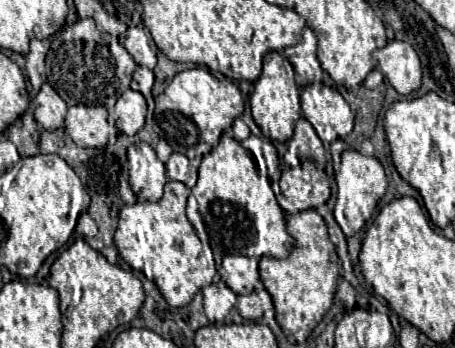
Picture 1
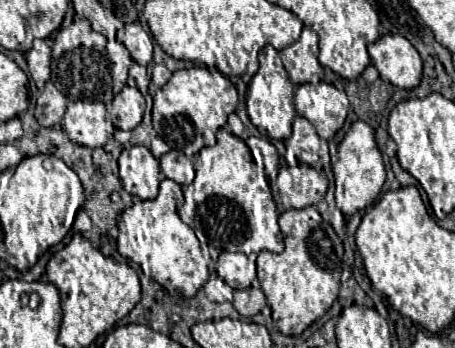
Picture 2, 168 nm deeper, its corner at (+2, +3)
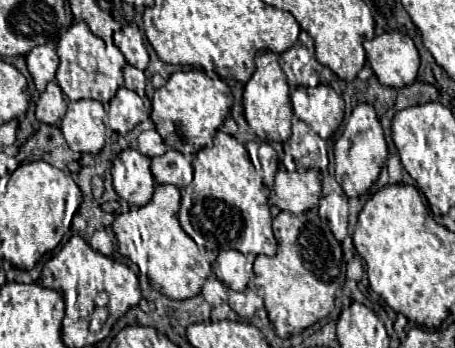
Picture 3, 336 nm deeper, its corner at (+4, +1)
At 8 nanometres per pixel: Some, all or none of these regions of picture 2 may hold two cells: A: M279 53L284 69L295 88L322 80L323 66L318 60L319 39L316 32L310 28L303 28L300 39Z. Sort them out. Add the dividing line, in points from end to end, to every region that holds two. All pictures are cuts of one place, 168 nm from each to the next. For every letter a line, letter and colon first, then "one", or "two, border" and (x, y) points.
A: one

